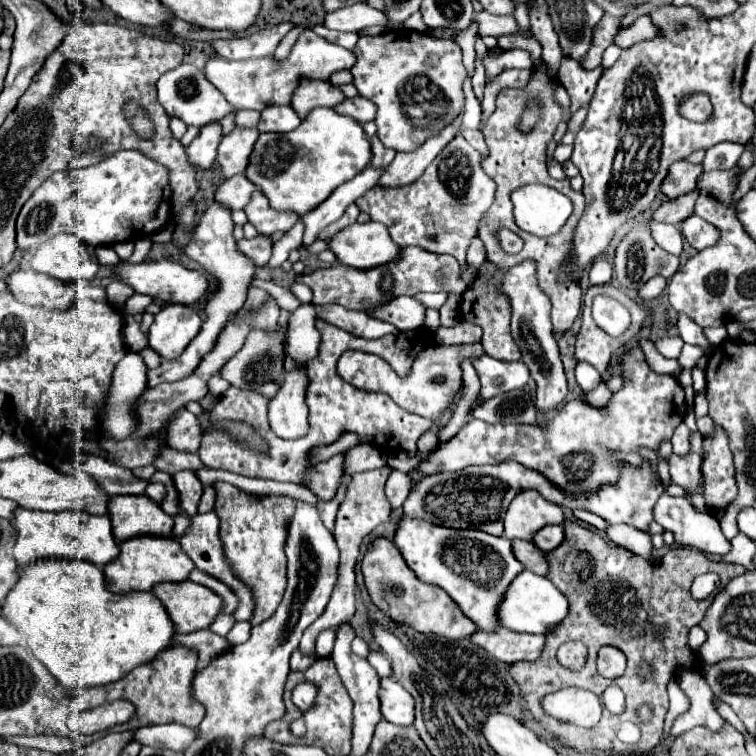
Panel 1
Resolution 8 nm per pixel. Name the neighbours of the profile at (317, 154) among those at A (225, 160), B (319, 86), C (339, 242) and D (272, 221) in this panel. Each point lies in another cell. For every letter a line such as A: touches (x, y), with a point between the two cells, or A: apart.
A: touches (250, 153)
B: touches (317, 107)
C: apart
D: touches (273, 207)

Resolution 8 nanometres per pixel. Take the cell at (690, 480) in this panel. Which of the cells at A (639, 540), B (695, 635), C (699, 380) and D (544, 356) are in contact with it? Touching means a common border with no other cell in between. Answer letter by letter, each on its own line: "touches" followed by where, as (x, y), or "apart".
A: apart
B: apart
C: apart
D: apart

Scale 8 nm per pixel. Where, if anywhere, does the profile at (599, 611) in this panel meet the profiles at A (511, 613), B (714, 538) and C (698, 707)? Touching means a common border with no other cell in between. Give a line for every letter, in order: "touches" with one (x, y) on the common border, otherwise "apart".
A: touches (564, 597)
B: touches (696, 549)
C: touches (686, 670)

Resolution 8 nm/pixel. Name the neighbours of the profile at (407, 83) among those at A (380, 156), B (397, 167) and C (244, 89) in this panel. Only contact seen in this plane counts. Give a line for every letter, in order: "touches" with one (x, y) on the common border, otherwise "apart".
A: touches (384, 144)
B: touches (429, 135)
C: touches (355, 59)

